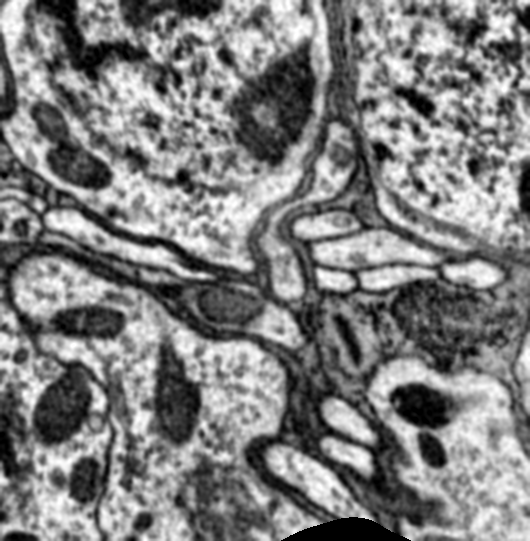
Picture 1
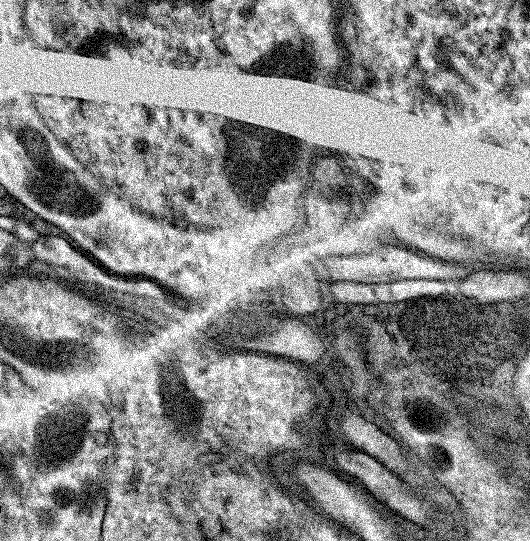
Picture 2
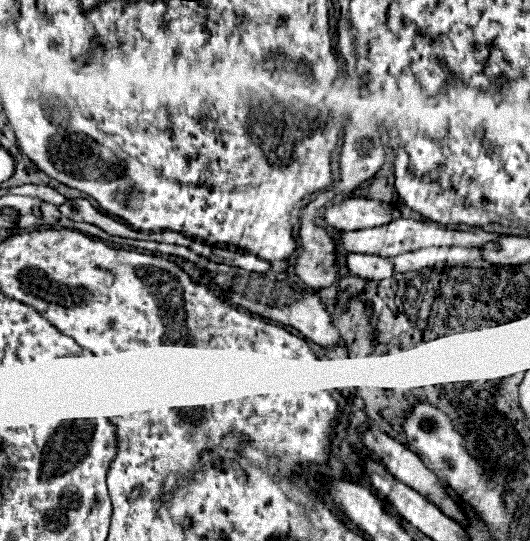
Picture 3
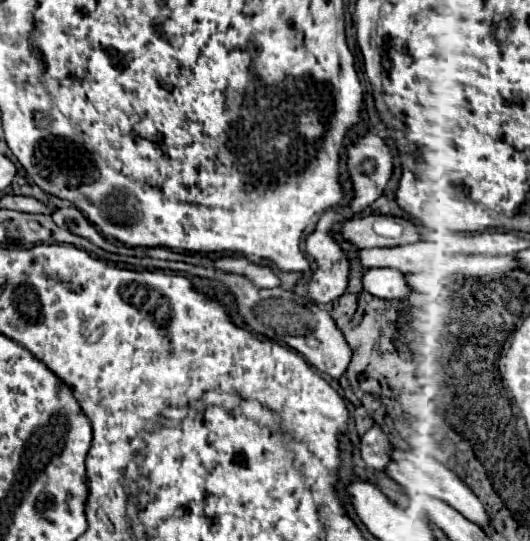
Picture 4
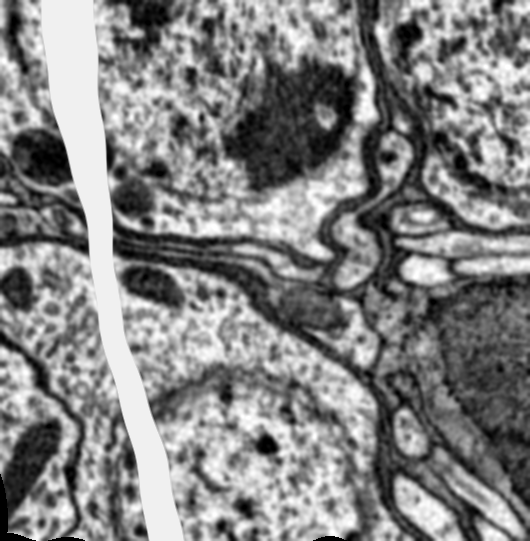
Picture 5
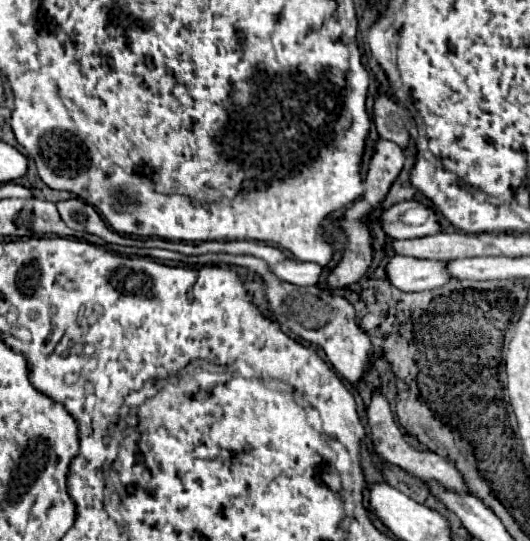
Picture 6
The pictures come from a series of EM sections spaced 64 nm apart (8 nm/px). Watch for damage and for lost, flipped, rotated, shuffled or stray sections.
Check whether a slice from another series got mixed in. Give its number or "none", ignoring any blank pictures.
none

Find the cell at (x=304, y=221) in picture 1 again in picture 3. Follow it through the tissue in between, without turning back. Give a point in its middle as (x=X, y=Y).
(x=353, y=215)

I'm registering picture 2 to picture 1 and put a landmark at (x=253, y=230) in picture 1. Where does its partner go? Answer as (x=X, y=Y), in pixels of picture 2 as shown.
(x=239, y=269)

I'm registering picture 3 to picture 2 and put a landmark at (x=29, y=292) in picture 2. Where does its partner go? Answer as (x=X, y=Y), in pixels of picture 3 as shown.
(x=53, y=245)

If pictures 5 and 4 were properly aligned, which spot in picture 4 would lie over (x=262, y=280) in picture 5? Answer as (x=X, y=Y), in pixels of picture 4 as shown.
(x=250, y=289)

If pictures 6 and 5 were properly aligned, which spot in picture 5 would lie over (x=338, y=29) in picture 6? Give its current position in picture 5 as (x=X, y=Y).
(x=349, y=27)

